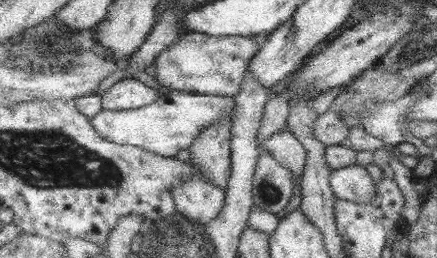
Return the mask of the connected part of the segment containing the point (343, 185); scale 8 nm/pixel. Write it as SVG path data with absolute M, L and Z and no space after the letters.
M357 164L334 170L331 185L338 199L369 204L376 197L375 180Z

